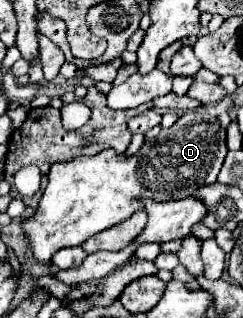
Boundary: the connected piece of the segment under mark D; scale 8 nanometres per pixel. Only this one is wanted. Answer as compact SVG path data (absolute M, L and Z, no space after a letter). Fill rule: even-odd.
M187 112L171 128L161 130L155 140L145 142L135 156L103 150L95 156L79 156L53 164L37 212L21 222L33 258L49 264L61 248L81 246L93 234L129 218L143 206L141 198L167 202L191 196L197 188L217 180L225 154L225 128L217 116Z

